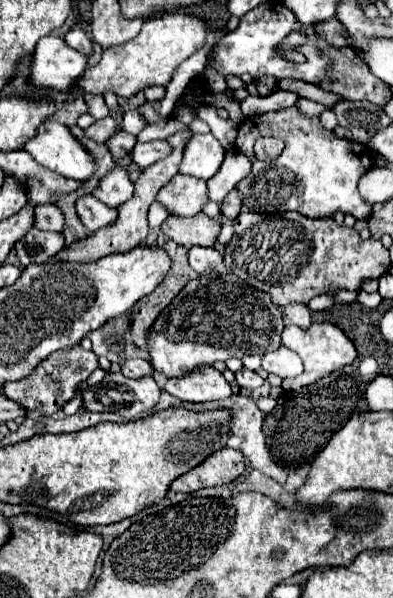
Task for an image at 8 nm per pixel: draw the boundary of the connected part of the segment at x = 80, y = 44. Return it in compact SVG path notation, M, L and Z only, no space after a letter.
M74 27L72 31L68 31L64 41L66 41L68 47L80 51L82 55L86 55L86 57L92 55L92 41L90 41L90 37L80 27Z

